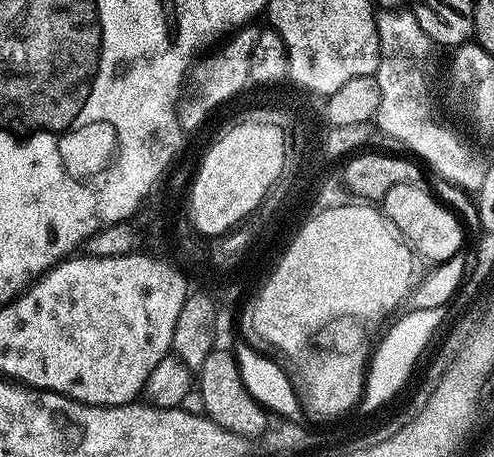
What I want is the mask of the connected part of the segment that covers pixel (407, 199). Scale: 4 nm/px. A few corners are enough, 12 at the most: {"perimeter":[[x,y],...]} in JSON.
{"perimeter":[[397,184],[381,211],[431,264],[460,253],[463,226],[426,185]]}

